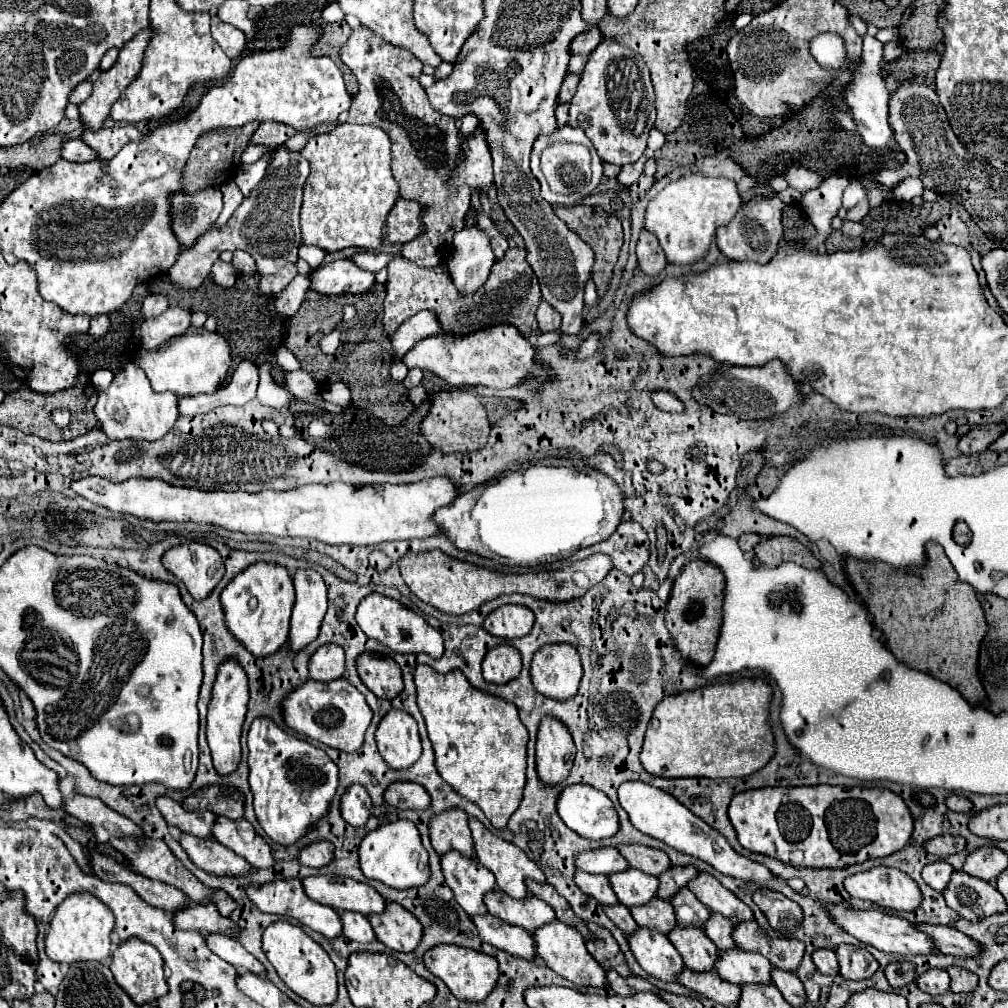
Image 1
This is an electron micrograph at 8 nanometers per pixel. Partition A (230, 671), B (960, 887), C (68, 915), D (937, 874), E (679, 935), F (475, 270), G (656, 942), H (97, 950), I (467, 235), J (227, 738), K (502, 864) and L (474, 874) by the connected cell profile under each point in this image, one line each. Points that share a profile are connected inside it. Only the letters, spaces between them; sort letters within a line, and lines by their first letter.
A J
B
C H
D
E
F I
G
K
L

